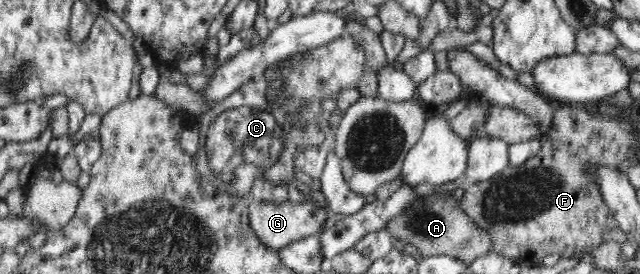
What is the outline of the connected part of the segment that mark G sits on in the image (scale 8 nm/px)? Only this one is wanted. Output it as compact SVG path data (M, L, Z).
M287 199L284 203L261 203L253 200L247 212L249 227L266 247L276 251L309 235L320 233L320 227L330 214L325 209L319 211L315 202L295 203L293 205Z

